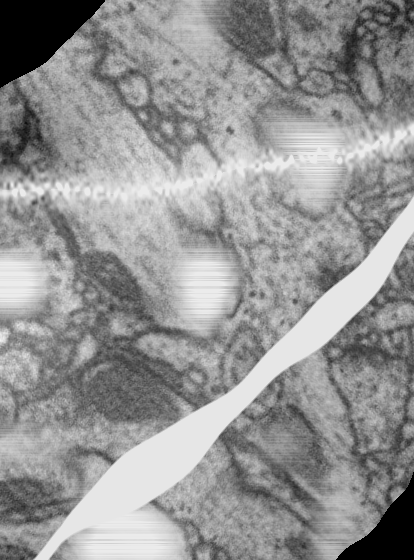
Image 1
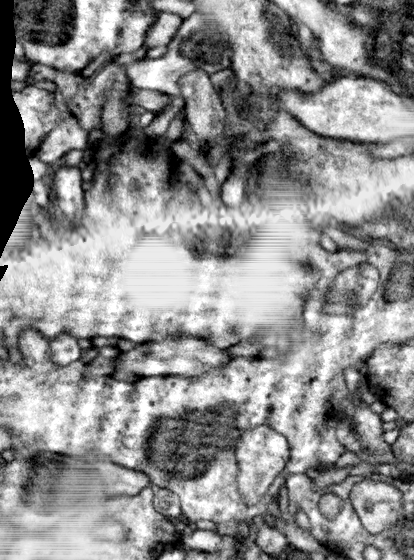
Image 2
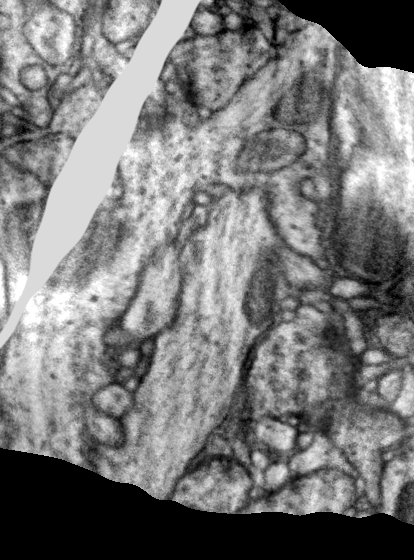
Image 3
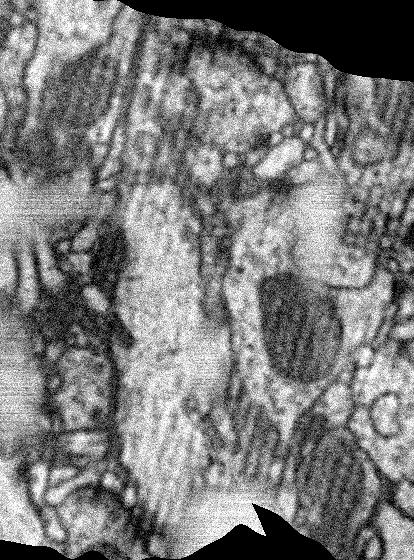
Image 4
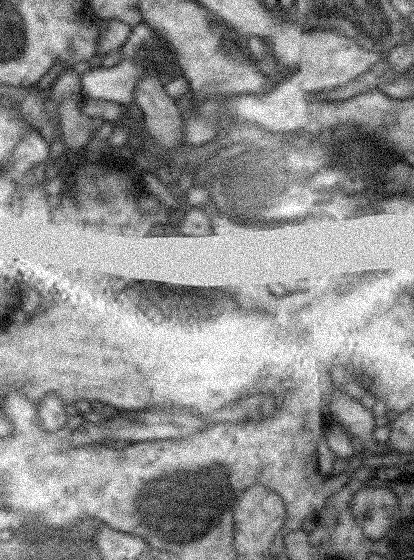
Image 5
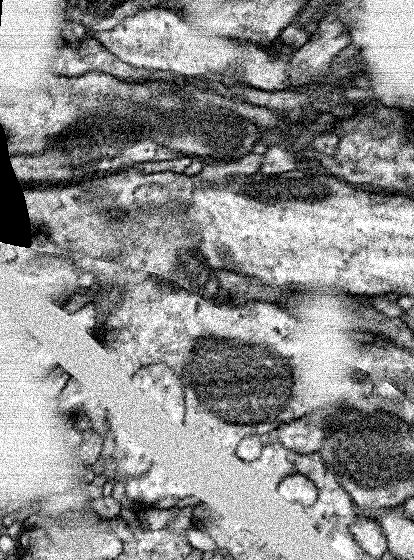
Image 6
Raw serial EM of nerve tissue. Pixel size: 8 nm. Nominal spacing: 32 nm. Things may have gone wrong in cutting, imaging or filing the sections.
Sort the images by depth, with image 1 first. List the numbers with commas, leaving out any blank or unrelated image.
1, 3, 2, 5, 6, 4

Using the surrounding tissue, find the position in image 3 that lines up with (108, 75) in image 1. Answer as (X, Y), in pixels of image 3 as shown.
(114, 429)

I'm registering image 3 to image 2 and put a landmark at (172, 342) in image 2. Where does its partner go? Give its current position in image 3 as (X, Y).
(169, 306)

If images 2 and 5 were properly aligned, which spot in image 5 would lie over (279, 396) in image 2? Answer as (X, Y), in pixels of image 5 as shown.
(268, 454)

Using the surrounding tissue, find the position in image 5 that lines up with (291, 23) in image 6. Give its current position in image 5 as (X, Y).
(181, 74)

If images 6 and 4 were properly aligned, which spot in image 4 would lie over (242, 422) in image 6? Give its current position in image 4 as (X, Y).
(339, 342)

